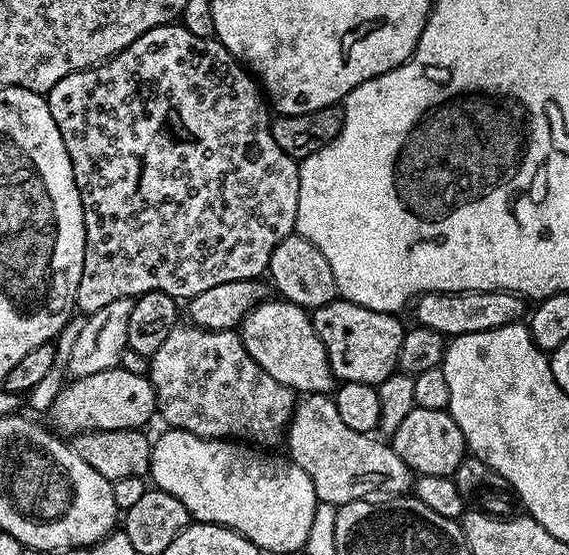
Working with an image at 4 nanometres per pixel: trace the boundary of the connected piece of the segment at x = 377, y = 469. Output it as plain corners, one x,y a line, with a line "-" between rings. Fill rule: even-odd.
325,394
300,397
291,425
285,431
285,447
290,461
297,463
305,476
313,480
316,499
337,508
362,498
403,496
412,489
412,470
405,460
401,460
401,456
397,456
391,445
378,440
383,441
371,434
353,432
353,428
347,427
337,412
334,397

